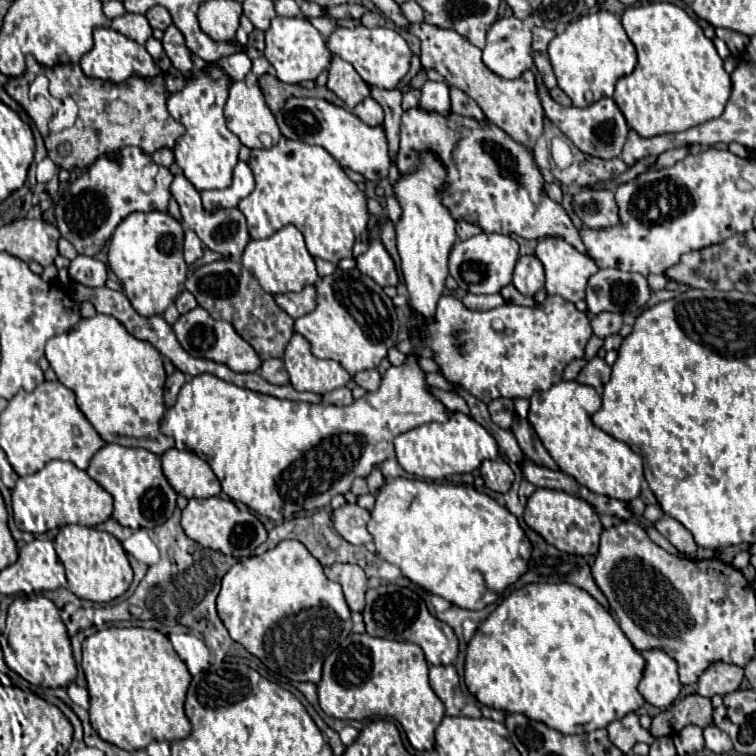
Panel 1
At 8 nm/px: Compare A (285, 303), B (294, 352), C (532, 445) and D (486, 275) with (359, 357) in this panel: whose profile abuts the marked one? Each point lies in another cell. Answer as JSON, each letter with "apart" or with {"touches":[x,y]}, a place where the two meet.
{"A":{"touches":[316,304]},"B":{"touches":[322,358]},"C":"apart","D":"apart"}

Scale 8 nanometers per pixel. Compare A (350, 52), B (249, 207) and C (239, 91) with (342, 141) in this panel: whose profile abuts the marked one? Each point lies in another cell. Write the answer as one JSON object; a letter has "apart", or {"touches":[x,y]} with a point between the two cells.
{"A":"apart","B":{"touches":[317,145]},"C":{"touches":[278,124]}}

